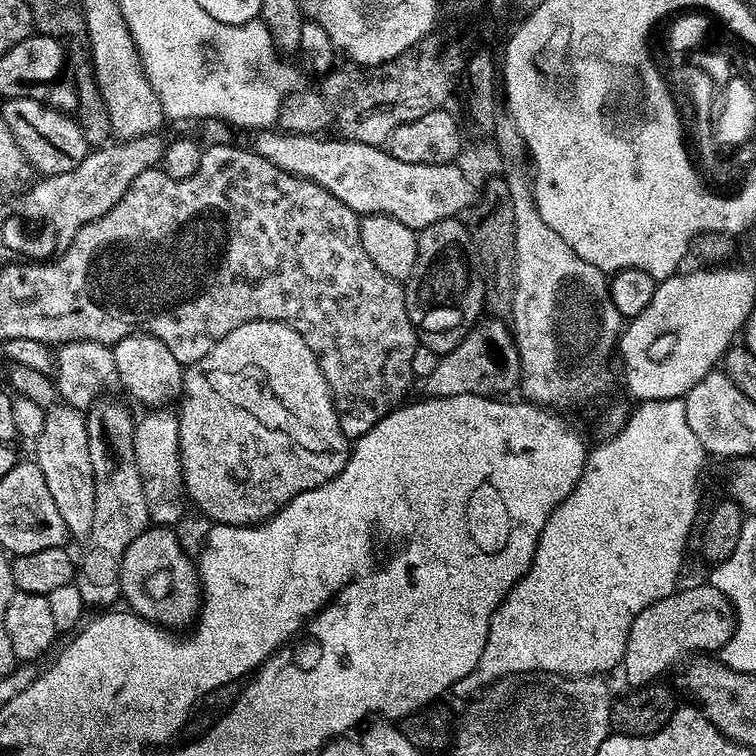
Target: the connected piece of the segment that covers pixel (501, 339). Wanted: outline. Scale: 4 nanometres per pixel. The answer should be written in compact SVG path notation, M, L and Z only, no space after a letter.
M500 318L481 319L464 340L454 346L454 350L437 359L433 373L422 380L423 395L428 398L458 394L500 398L512 394L508 392L515 393L519 383L520 355L516 349L516 337L512 335L511 327Z

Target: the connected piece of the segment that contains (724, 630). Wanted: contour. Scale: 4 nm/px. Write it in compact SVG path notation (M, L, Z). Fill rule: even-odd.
M696 584L693 588L681 587L666 598L646 606L642 614L634 618L626 642L626 654L622 673L629 685L651 684L667 670L668 664L675 662L687 652L692 654L712 654L715 648L723 649L728 639L736 631L736 618L731 600L711 584Z

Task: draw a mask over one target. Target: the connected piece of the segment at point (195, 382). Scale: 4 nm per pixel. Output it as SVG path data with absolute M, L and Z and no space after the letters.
M280 320L246 322L215 341L201 360L196 360L183 369L182 399L179 404L180 469L184 475L184 491L187 499L191 503L193 500L209 516L209 521L217 524L258 524L262 520L269 520L278 509L286 506L286 502L290 502L298 494L306 490L314 490L330 478L334 478L348 461L350 441L340 429L338 414L332 404L332 391L322 374L318 358L314 350L306 346L306 338L302 338L298 330L294 330L289 324L284 324Z

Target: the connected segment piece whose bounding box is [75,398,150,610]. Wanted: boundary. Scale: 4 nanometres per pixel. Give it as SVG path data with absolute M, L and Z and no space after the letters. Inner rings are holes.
M104 399L93 400L84 418L94 478L94 526L90 526L88 539L83 541L84 553L78 556L78 579L75 581L85 605L100 608L96 610L107 609L121 599L122 554L126 554L126 546L150 526L146 494L133 456L134 416L128 413L126 405Z

